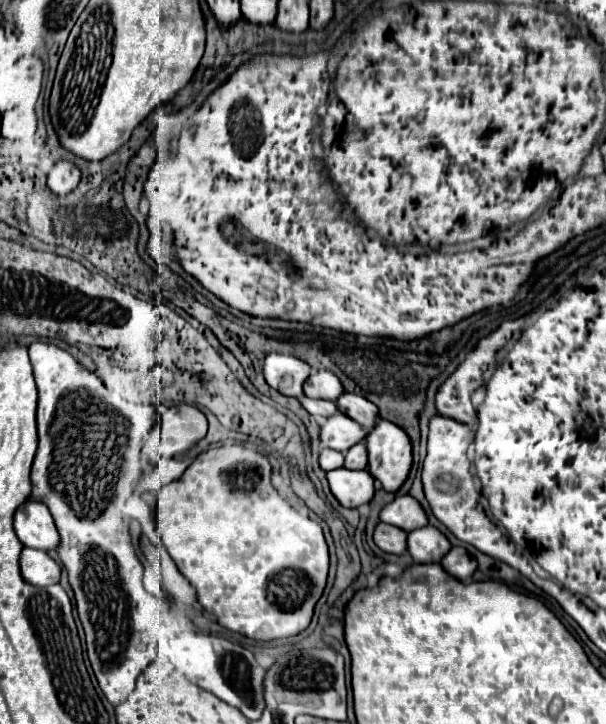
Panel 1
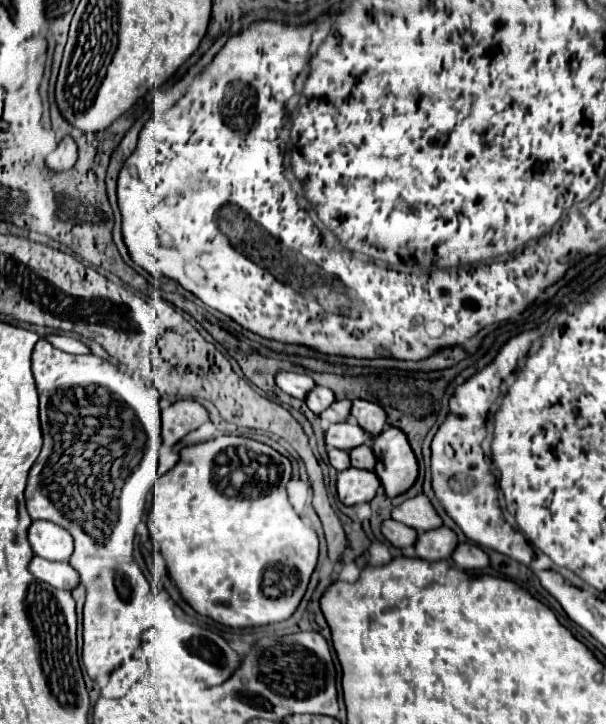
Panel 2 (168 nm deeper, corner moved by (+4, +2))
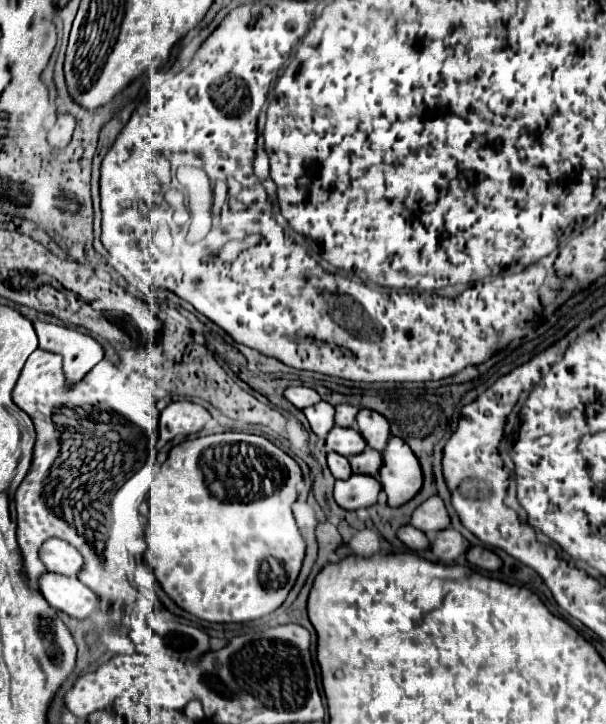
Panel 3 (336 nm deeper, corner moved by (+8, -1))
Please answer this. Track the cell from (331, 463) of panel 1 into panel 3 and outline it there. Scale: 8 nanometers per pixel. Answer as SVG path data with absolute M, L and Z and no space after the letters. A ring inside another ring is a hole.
M328 453L328 467L336 479L348 479L352 475L348 459L338 453Z

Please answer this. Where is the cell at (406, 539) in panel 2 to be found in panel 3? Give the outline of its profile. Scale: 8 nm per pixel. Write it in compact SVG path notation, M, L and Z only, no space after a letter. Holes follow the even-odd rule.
M412 525L402 527L402 529L398 531L398 537L400 537L400 541L402 541L408 549L412 549L412 551L424 551L424 549L430 547L430 539L426 537L426 533L422 533L420 529L416 529L416 527L412 527Z

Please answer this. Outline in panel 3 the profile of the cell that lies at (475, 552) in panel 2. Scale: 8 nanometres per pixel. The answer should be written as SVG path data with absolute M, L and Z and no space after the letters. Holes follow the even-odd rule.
M470 547L468 561L472 565L476 565L476 567L486 569L486 571L498 571L502 567L502 559L494 551L490 551L486 547Z

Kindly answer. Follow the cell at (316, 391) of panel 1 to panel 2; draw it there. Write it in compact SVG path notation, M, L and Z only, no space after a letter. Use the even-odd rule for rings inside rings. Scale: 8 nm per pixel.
M314 386L312 392L308 392L306 396L306 404L314 414L320 414L322 410L328 408L328 404L334 402L334 394L330 388L322 388L322 386Z

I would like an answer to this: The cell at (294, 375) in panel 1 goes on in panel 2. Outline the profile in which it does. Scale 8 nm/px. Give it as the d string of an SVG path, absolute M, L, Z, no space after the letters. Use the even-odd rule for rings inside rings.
M298 372L276 374L276 386L294 398L304 398L312 390L312 384L314 380L308 374L298 374Z

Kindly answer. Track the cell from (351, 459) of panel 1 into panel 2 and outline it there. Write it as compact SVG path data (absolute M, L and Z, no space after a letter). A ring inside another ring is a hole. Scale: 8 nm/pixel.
M362 444L362 446L356 446L350 450L350 464L354 468L362 468L362 470L374 470L374 464L376 464L376 458L372 454L372 448Z

